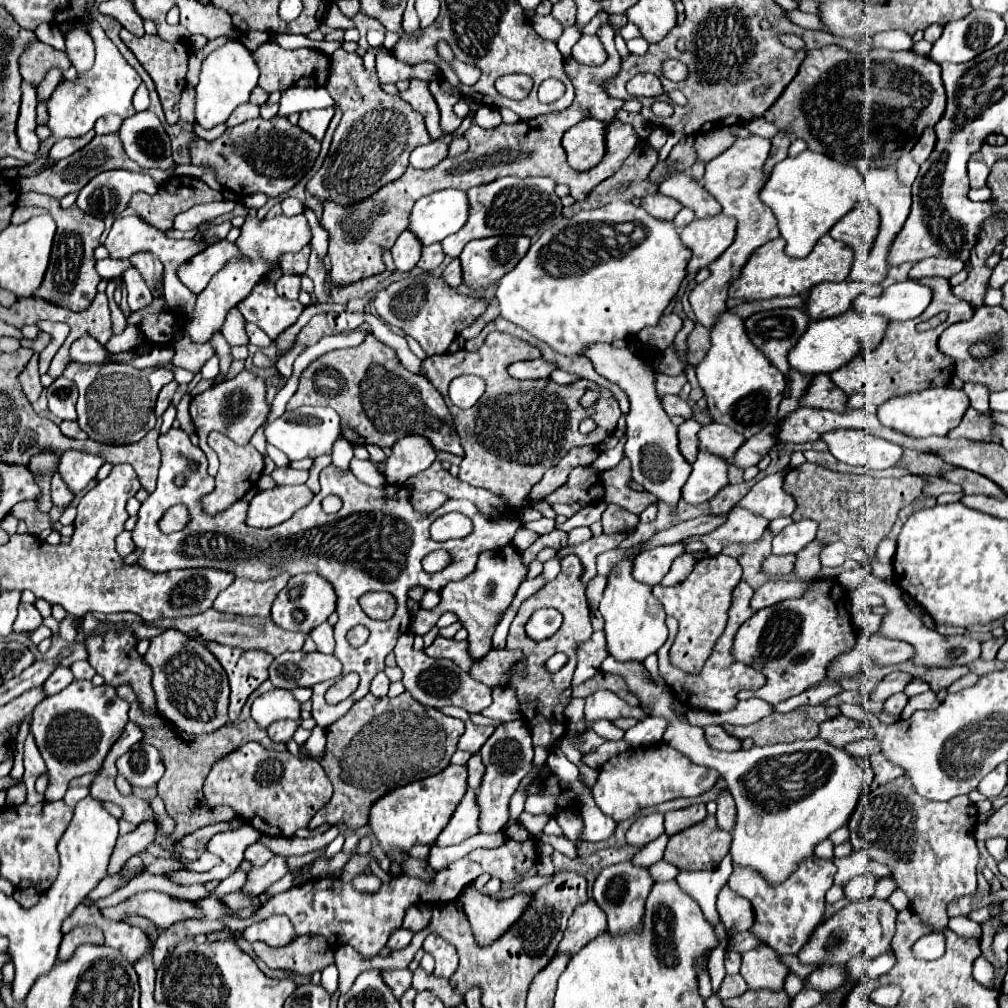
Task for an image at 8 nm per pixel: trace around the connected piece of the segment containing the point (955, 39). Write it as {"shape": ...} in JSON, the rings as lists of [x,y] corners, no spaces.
{"shape":[[[974,9],[964,19],[958,19],[958,21],[952,21],[952,23],[944,25],[944,33],[934,43],[930,59],[936,61],[936,63],[944,63],[944,61],[948,61],[948,63],[966,63],[966,61],[974,59],[976,55],[980,55],[982,51],[992,49],[994,45],[998,45],[1002,41],[1004,33],[1006,33],[1006,23],[1000,15],[994,15],[992,11]]]}

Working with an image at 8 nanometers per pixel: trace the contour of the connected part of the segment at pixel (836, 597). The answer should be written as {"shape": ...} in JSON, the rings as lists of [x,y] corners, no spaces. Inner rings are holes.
{"shape":[[[808,581],[806,593],[800,599],[788,599],[760,609],[742,623],[732,653],[738,661],[764,669],[768,683],[758,691],[740,691],[738,699],[758,697],[774,705],[822,683],[826,679],[828,663],[856,643],[856,633],[844,599],[844,591],[836,581]]]}

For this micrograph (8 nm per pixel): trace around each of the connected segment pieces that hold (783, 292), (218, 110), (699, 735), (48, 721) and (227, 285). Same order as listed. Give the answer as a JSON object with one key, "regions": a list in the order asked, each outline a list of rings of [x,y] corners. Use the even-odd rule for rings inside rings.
{"regions":[[[[824,235],[812,253],[804,259],[796,259],[786,255],[784,251],[784,239],[774,239],[760,249],[752,253],[742,269],[740,279],[730,285],[730,297],[742,297],[746,301],[754,299],[772,299],[772,297],[788,297],[798,295],[802,291],[808,291],[812,285],[818,285],[822,281],[844,281],[854,265],[854,249],[848,247],[842,241],[832,239],[830,235]]],[[[226,41],[202,61],[200,83],[196,85],[196,121],[204,129],[224,123],[238,105],[248,101],[252,89],[258,85],[258,77],[260,69],[252,57],[252,51],[248,51],[240,41]]],[[[612,657],[604,659],[600,665],[602,671],[624,675],[632,693],[636,693],[642,705],[652,703],[652,715],[668,719],[668,729],[664,741],[688,755],[694,763],[706,765],[722,773],[728,781],[732,797],[736,801],[738,819],[732,831],[732,861],[742,867],[752,867],[772,885],[782,883],[798,865],[814,853],[814,845],[824,841],[832,831],[846,825],[852,809],[856,807],[860,795],[874,781],[874,771],[866,765],[864,759],[858,759],[844,749],[832,747],[822,739],[794,741],[794,743],[776,743],[766,747],[742,749],[736,753],[724,753],[712,749],[700,727],[692,727],[686,717],[676,715],[672,709],[672,693],[668,689],[656,687],[650,679],[650,673],[642,663],[620,663]],[[802,777],[814,777],[814,783],[786,793],[776,785],[790,785],[802,781]]],[[[78,679],[34,707],[32,735],[50,775],[45,791],[47,802],[63,799],[74,777],[100,771],[100,765],[104,763],[110,747],[116,743],[128,723],[128,709],[128,701],[120,699],[114,687],[96,687],[92,681]]],[[[248,215],[246,223],[240,229],[240,237],[236,239],[236,247],[246,255],[246,259],[240,261],[232,261],[228,263],[228,267],[224,267],[222,271],[218,271],[208,287],[198,295],[196,307],[192,311],[192,315],[188,315],[186,319],[186,327],[184,331],[190,335],[190,339],[194,343],[206,343],[208,339],[212,339],[212,335],[216,331],[222,329],[222,323],[228,315],[228,311],[232,307],[236,307],[242,299],[248,297],[248,293],[252,291],[252,287],[264,279],[264,275],[268,273],[268,263],[274,261],[282,255],[282,253],[296,253],[300,251],[304,245],[310,243],[312,239],[312,231],[310,225],[306,221],[304,215],[294,215],[294,217],[274,217],[274,219],[264,219],[260,221],[258,217]]]]}

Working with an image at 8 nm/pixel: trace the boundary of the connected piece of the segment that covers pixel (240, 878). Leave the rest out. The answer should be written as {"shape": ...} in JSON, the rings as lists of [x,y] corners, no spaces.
{"shape":[[[238,869],[234,875],[230,875],[228,879],[224,879],[216,889],[211,892],[211,895],[216,895],[216,897],[220,897],[220,895],[224,895],[224,893],[232,893],[232,891],[238,891],[238,887],[242,887],[244,885],[244,881],[246,881],[246,877],[244,877],[244,871],[242,869]]]}

